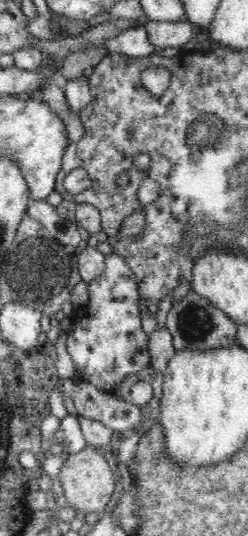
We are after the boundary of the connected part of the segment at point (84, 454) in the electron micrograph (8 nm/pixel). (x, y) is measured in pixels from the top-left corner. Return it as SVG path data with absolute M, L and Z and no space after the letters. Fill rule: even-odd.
M89 445L82 452L64 458L58 478L70 506L87 513L95 512L101 515L115 492L115 476L109 463Z

